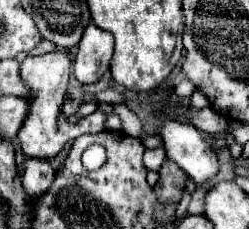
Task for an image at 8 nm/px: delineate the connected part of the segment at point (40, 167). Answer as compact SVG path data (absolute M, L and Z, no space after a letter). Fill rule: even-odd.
M28 159L26 169L22 173L22 183L26 193L32 199L40 199L52 185L54 181L54 169L50 167L48 161L42 159Z

